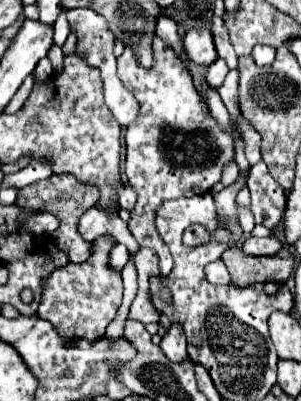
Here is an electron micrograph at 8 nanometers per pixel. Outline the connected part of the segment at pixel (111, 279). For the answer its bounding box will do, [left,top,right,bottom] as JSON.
[37,236,123,340]

